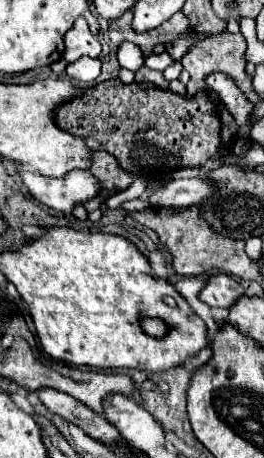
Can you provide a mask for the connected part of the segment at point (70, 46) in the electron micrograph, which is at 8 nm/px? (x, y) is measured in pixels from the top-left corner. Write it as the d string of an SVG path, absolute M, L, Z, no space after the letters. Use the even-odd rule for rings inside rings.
M77 18L73 22L73 28L65 34L65 54L63 54L63 58L67 62L75 62L81 56L99 58L99 54L101 54L99 40L91 34L87 22L83 18Z

